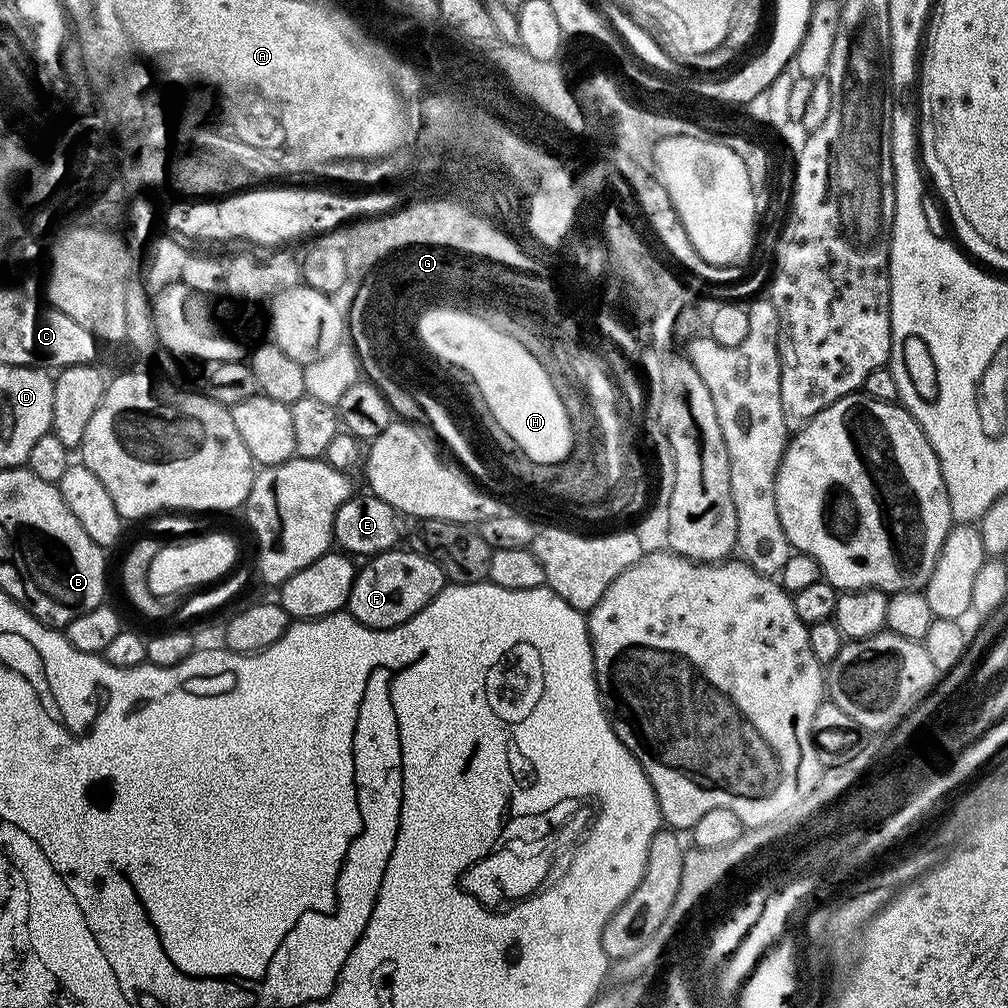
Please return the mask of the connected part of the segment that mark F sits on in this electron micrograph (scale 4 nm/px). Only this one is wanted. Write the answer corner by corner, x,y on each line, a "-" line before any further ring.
393,550
390,552
380,552
367,561
365,568
361,567
356,573
352,589
348,595
346,611
359,624
366,628
393,628
418,614
433,600
437,594
446,587
446,577
444,571
436,565
431,556
420,552
400,552

